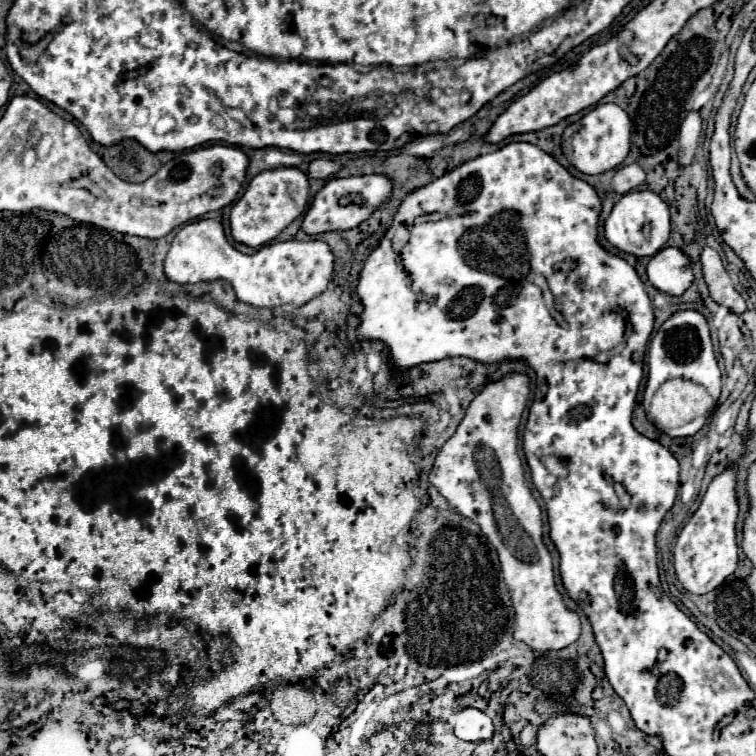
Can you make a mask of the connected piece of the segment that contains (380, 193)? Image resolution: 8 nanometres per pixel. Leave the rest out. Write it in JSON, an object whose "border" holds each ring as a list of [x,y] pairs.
{"border":[[[386,174],[332,178],[312,200],[310,210],[306,212],[306,218],[302,222],[302,230],[306,234],[315,236],[328,231],[356,228],[360,222],[368,220],[380,204],[392,198],[392,190],[394,190],[394,182]]]}

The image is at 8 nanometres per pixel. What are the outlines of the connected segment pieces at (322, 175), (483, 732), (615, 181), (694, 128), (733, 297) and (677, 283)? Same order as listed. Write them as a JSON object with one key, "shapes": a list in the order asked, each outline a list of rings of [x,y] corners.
{"shapes":[[[[318,158],[318,160],[310,162],[310,176],[312,176],[312,178],[326,180],[326,178],[334,176],[340,168],[342,168],[342,164],[334,162],[334,160],[328,160],[328,158]]],[[[464,708],[452,716],[452,728],[454,734],[468,742],[488,740],[494,732],[492,720],[478,708]]],[[[634,162],[634,164],[628,164],[628,166],[622,166],[616,170],[614,178],[612,178],[612,188],[618,192],[618,194],[628,194],[630,190],[634,190],[636,186],[640,186],[644,180],[642,180],[642,168]]],[[[690,112],[686,116],[686,120],[682,122],[680,126],[680,150],[678,150],[678,160],[682,166],[690,164],[692,158],[694,158],[694,152],[696,152],[696,146],[698,146],[698,136],[702,132],[702,116],[700,112]]],[[[706,246],[706,248],[702,250],[700,260],[702,260],[702,270],[704,270],[706,284],[708,284],[708,288],[710,288],[712,300],[716,300],[718,304],[728,306],[734,314],[742,314],[742,312],[746,310],[746,302],[744,302],[744,298],[734,290],[732,280],[730,280],[730,274],[726,272],[726,268],[724,268],[718,252]]],[[[662,248],[648,264],[648,278],[658,290],[680,296],[692,284],[694,274],[692,264],[682,250]]]]}

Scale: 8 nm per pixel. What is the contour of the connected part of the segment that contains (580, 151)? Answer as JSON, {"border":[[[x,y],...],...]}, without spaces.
{"border":[[[598,104],[582,120],[573,141],[562,143],[562,151],[571,165],[582,174],[602,174],[624,162],[631,146],[631,120],[616,104]]]}

